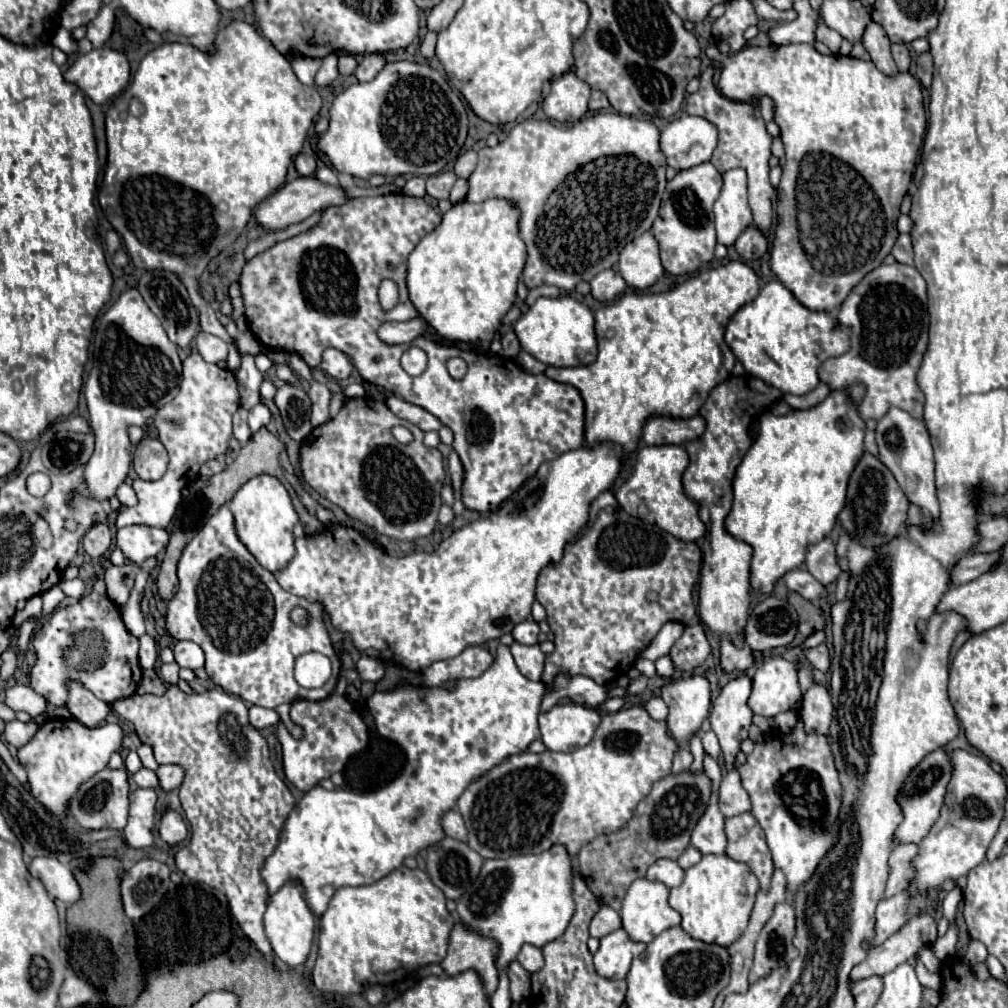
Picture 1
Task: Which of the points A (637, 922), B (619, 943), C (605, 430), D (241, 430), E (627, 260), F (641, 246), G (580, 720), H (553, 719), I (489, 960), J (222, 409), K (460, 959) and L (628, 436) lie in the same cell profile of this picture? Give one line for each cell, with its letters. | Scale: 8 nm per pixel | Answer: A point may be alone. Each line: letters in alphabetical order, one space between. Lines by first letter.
A
B
C L
D
E F
G H
I K
J

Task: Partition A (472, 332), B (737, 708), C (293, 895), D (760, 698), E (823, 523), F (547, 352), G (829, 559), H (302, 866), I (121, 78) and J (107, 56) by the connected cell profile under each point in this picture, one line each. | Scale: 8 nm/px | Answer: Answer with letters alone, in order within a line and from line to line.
A
B
C
D
E
F
G
H
I J

